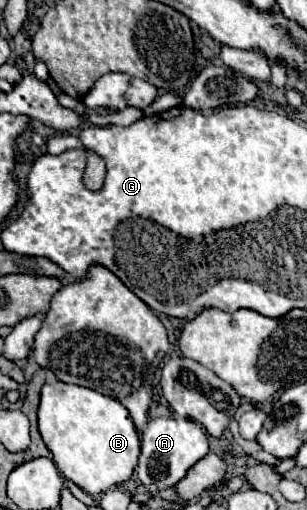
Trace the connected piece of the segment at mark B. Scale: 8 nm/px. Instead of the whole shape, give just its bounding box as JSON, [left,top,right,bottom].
[39,382,141,494]

